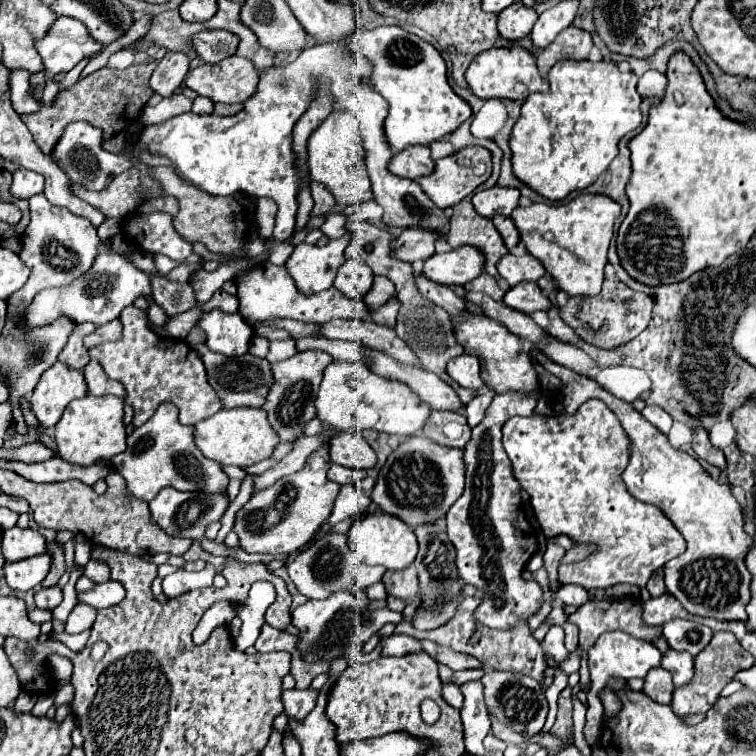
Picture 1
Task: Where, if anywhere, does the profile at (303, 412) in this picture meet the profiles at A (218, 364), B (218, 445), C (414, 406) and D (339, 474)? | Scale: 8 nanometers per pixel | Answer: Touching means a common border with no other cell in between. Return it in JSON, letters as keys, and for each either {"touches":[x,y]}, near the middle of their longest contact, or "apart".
{"A":{"touches":[270,386]},"B":{"touches":[270,424]},"C":{"touches":[319,388]},"D":"apart"}

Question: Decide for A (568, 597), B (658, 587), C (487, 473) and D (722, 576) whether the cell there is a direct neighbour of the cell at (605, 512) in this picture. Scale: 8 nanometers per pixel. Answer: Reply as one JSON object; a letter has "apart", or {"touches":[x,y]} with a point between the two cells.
{"A":{"touches":[576,585]},"B":{"touches":[651,575]},"C":{"touches":[504,448]},"D":{"touches":[626,468]}}

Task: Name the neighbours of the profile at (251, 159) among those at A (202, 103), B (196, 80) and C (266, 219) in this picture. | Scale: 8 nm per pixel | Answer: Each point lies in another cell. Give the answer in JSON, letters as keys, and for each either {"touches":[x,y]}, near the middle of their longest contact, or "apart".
{"A":{"touches":[201,114]},"B":{"touches":[255,89]},"C":{"touches":[275,216]}}

